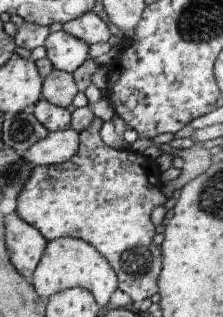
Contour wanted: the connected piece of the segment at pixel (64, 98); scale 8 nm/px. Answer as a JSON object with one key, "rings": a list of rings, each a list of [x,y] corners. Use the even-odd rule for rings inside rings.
{"rings":[[[53,69],[43,81],[43,98],[55,106],[67,109],[71,100],[78,94],[79,88],[71,73]]]}

